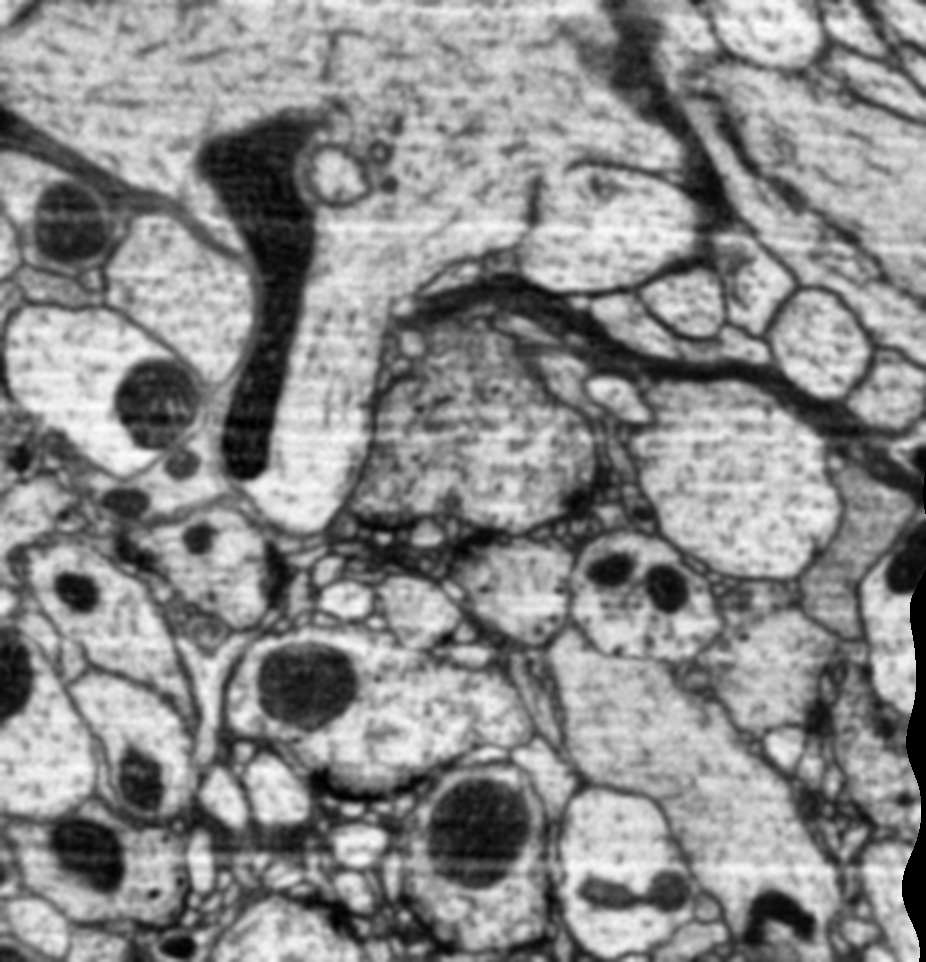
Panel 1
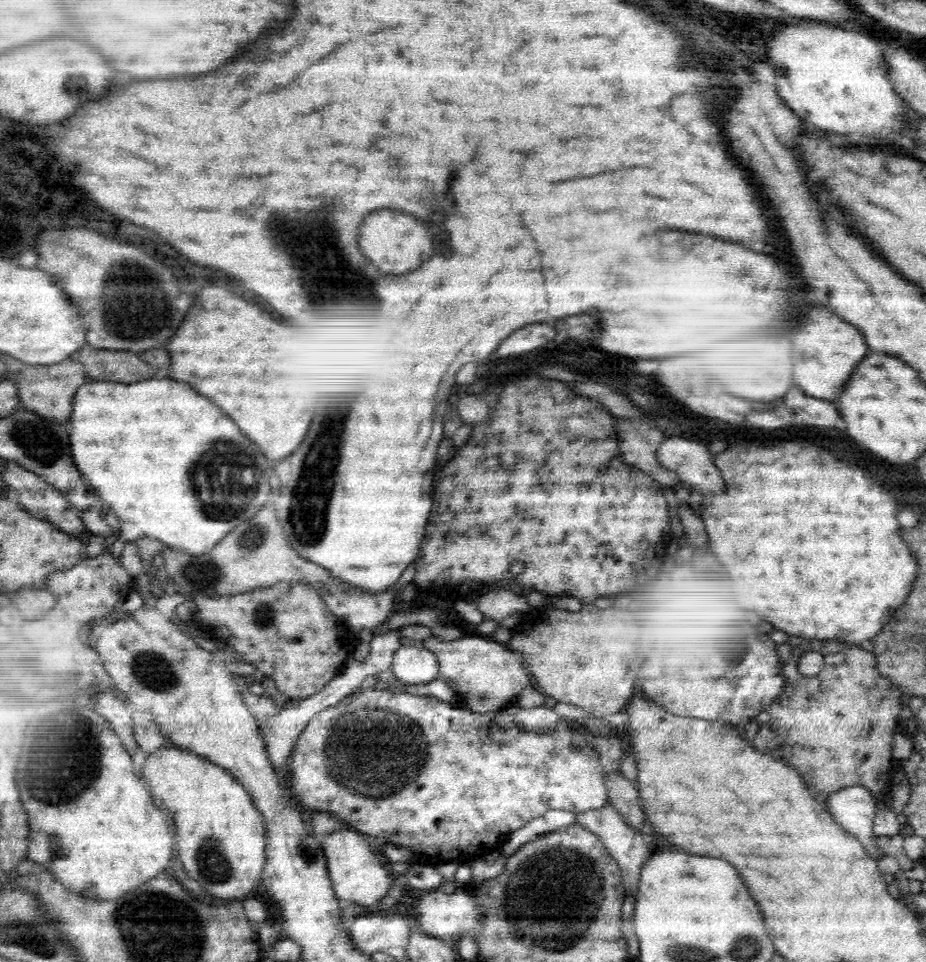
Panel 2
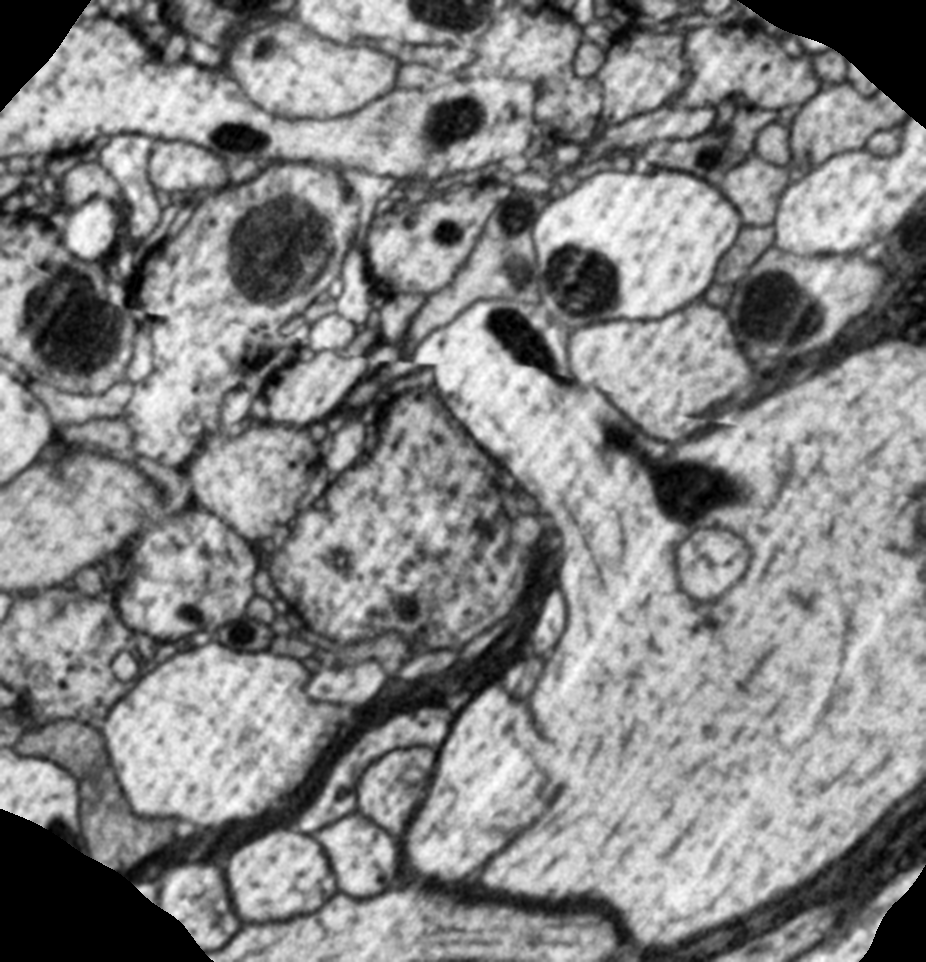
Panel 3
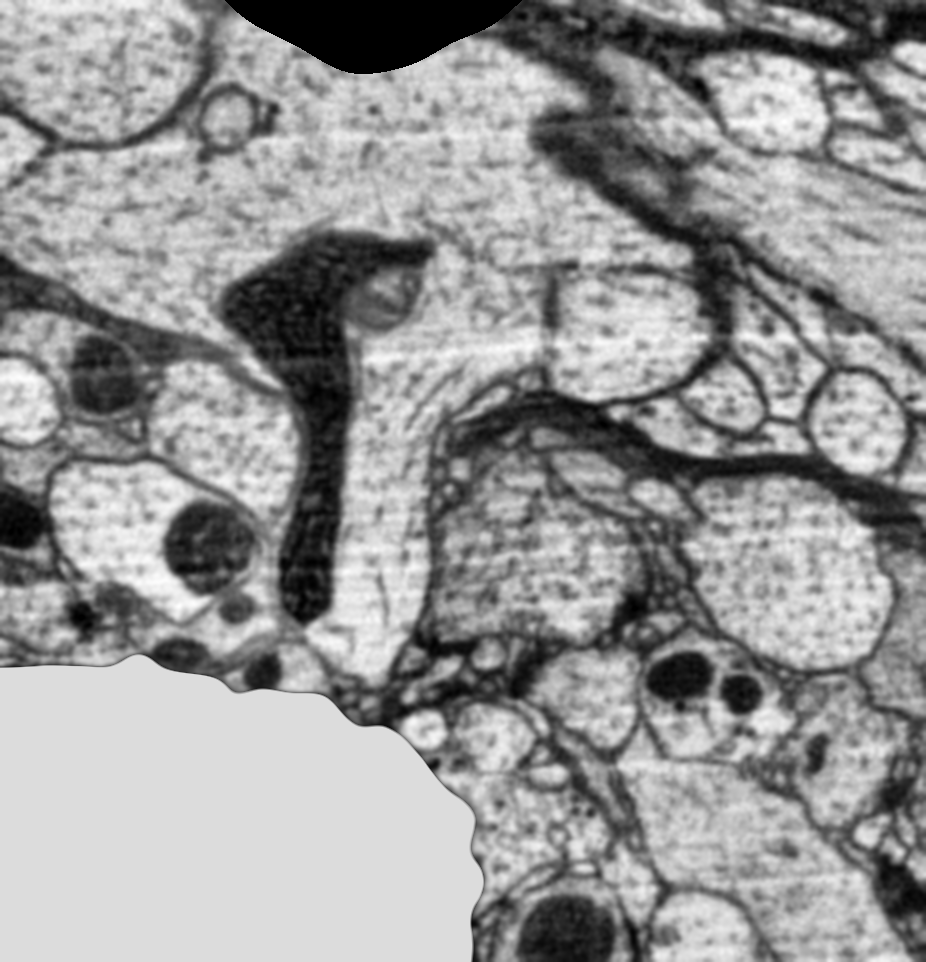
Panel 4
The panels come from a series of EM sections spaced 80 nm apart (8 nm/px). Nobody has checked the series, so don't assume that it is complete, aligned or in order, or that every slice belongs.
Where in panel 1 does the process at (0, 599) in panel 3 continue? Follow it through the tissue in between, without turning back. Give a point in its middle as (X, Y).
(783, 747)

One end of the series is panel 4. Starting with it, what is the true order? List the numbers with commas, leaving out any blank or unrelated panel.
4, 1, 2, 3

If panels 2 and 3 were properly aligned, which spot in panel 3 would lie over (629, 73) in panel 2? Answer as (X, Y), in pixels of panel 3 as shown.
(715, 852)

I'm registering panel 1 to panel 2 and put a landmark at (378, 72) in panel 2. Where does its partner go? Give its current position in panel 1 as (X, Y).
(323, 6)

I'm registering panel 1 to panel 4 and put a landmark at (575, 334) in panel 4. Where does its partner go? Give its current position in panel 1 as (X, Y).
(537, 217)

